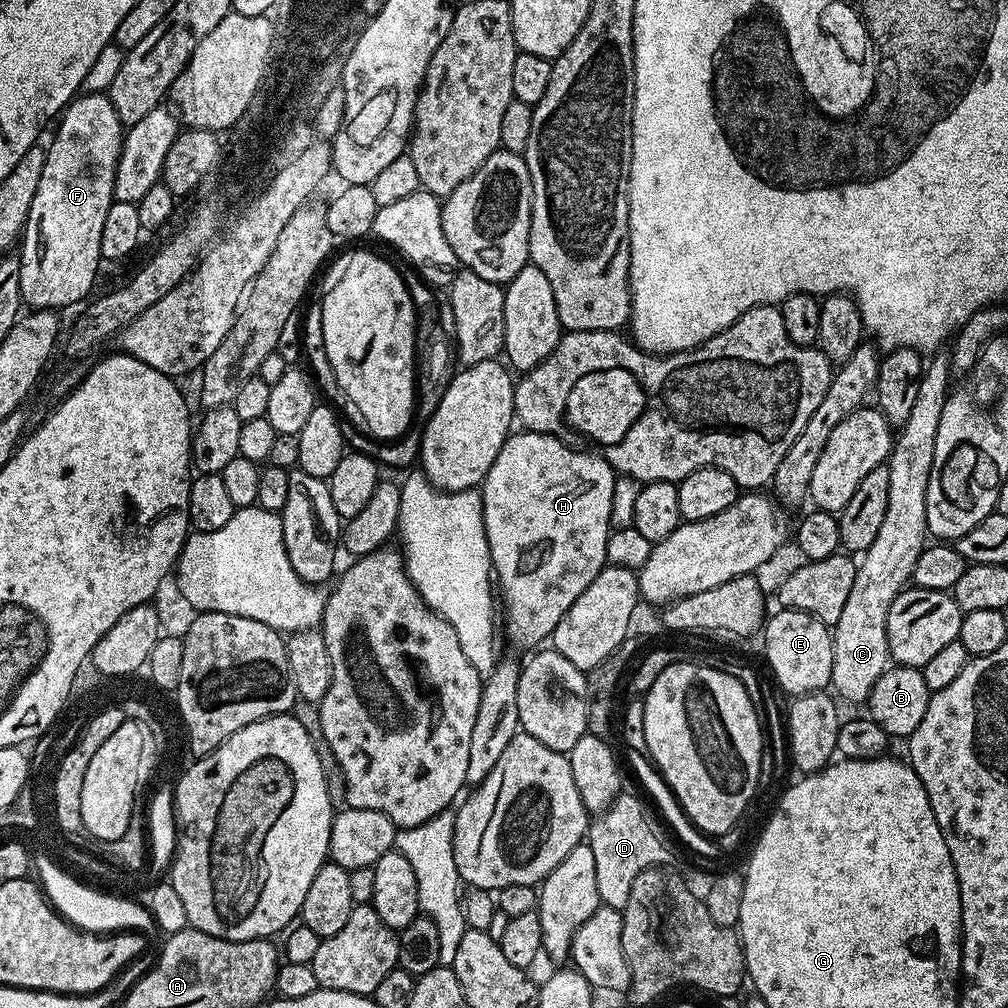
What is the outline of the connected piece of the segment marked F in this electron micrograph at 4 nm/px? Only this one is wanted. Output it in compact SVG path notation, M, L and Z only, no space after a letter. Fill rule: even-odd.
M99 92L77 95L64 109L59 120L60 125L54 128L54 142L44 153L38 194L34 194L34 202L30 202L30 214L24 223L24 235L18 245L20 299L32 310L61 310L67 304L79 305L89 299L88 291L96 280L96 271L102 265L102 222L106 220L106 210L110 210L114 203L114 178L126 131L110 98Z

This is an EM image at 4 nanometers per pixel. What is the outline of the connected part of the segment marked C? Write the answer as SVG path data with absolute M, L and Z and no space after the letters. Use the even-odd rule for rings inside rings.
M936 354L927 361L924 377L918 386L918 399L910 410L910 418L899 425L894 436L892 453L886 461L890 470L890 498L886 500L886 518L882 518L882 527L878 529L878 538L870 542L870 546L859 557L854 574L854 586L850 589L850 599L842 609L842 618L831 629L834 646L834 670L831 687L836 688L835 695L841 701L849 700L852 704L863 705L868 695L874 690L874 682L878 682L881 674L888 671L890 657L888 639L886 638L886 618L890 614L890 606L894 598L904 591L911 581L914 562L924 552L929 539L926 526L926 486L930 482L930 466L934 466L934 438L938 438L938 421L942 418L942 406L946 406L950 383L953 379L952 365L947 355Z

